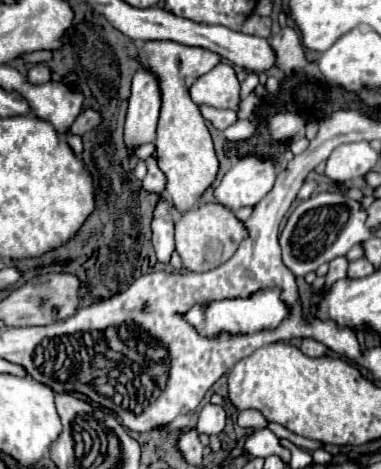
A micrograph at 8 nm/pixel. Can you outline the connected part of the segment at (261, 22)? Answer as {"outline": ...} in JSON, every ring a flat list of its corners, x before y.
{"outline":[[251,16,247,18,247,22,243,24,245,34,253,34,253,36,263,36,269,38,271,36,271,18,269,16]]}

